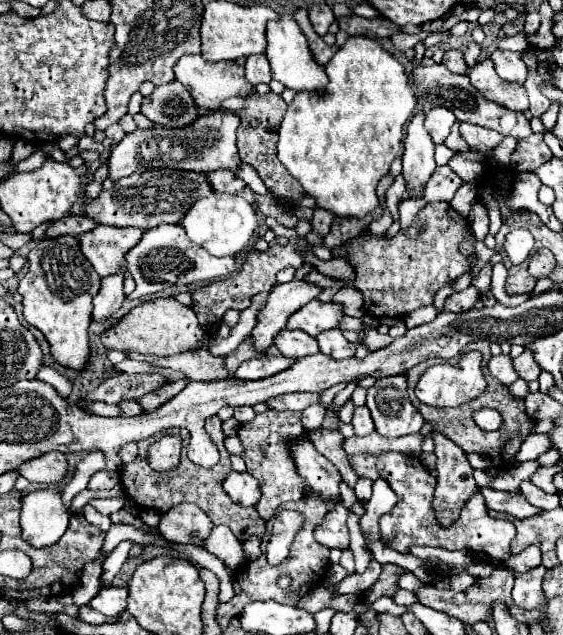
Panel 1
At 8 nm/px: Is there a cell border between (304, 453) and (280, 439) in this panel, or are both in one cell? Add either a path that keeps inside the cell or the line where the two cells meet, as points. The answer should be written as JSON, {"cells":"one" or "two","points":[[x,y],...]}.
{"cells":"two","points":[[307,440],[299,440],[298,443],[291,444],[291,456],[294,458],[298,473],[306,480],[308,491]]}

